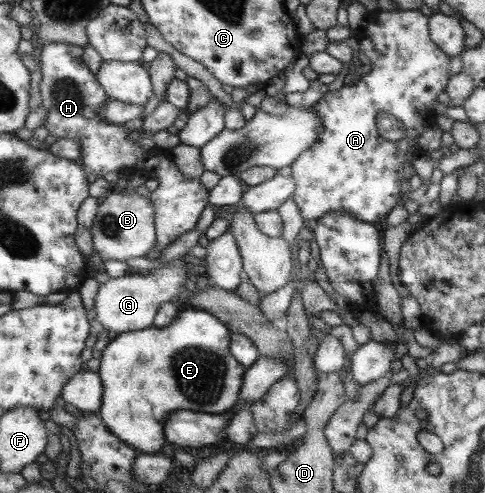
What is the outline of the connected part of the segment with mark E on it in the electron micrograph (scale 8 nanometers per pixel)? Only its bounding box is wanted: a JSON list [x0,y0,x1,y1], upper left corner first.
[96,308,286,453]

